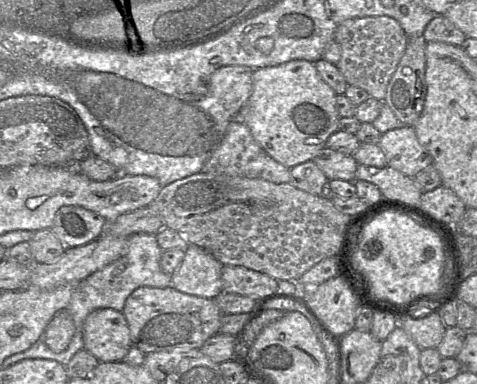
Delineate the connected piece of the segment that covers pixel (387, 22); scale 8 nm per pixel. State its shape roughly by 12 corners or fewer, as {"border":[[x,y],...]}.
{"border":[[389,16],[337,27],[337,68],[383,101],[409,40]]}

